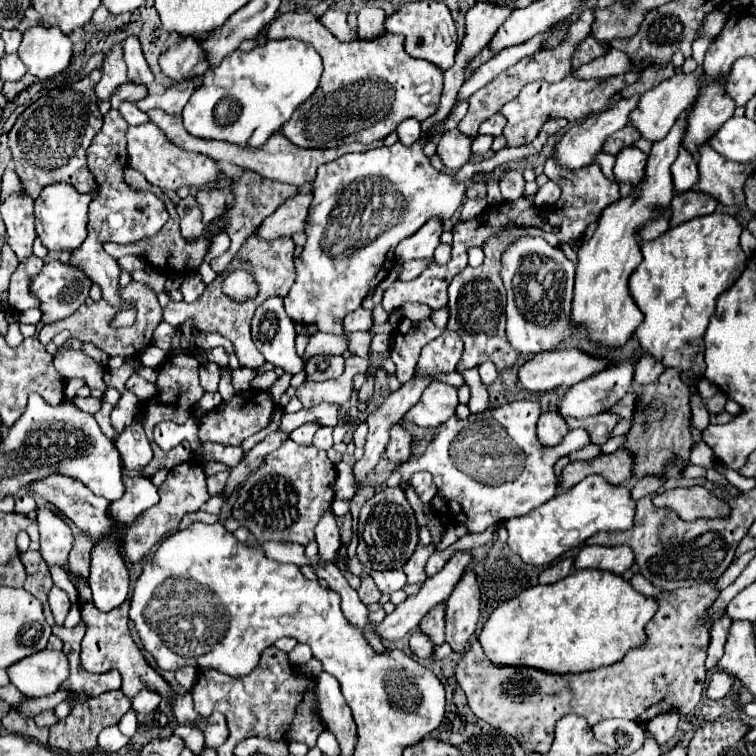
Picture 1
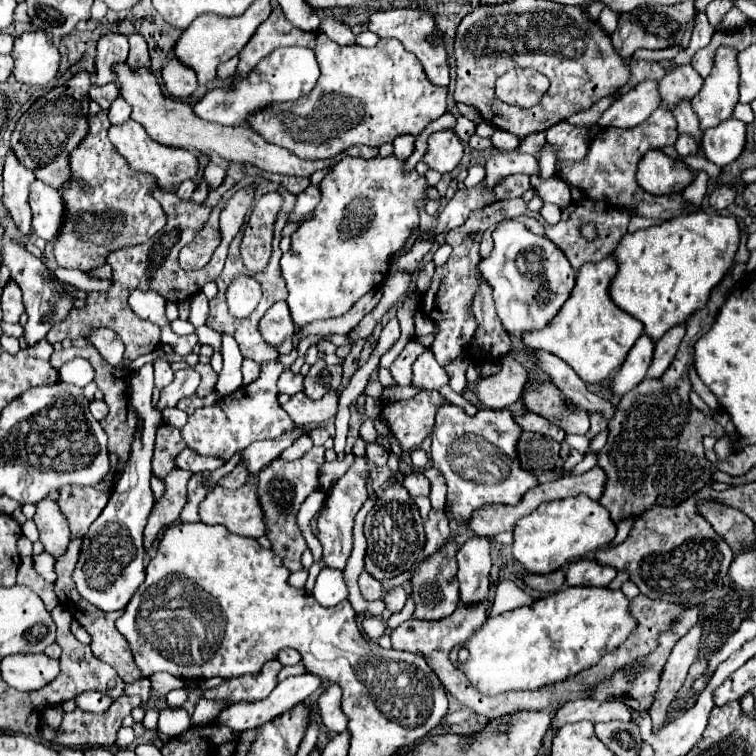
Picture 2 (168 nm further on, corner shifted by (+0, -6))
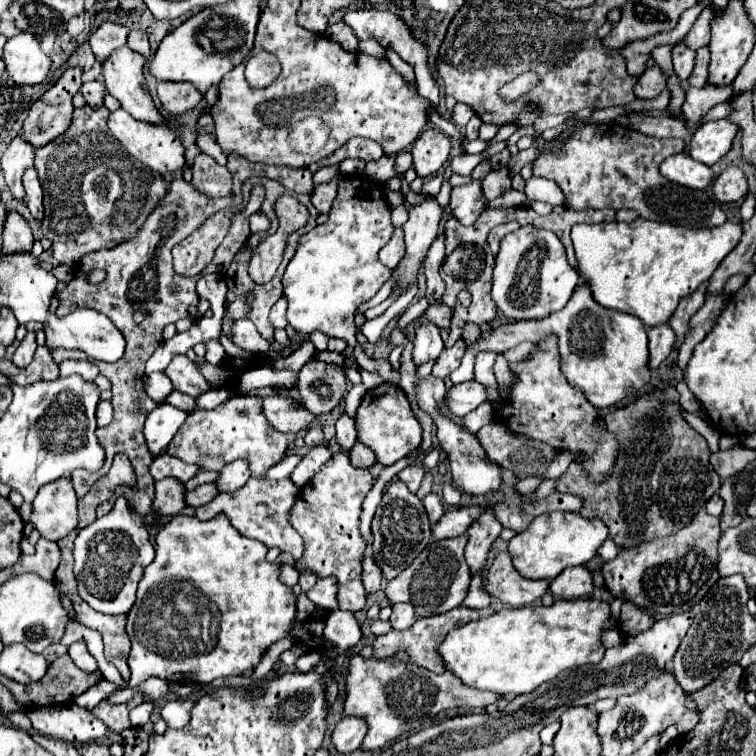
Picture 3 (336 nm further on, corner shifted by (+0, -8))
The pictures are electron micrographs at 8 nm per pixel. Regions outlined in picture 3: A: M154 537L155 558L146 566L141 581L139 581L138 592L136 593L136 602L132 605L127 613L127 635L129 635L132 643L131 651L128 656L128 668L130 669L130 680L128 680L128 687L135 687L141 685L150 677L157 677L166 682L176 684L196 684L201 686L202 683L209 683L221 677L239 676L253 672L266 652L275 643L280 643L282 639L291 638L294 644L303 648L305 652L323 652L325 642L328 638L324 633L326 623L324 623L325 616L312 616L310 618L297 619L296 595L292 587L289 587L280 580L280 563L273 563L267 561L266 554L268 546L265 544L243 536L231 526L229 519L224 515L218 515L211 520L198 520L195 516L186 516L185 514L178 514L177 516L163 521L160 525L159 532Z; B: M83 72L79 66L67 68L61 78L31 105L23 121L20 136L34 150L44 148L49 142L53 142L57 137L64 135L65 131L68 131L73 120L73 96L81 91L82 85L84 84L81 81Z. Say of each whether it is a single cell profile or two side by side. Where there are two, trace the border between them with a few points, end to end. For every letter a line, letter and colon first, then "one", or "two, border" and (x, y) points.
A: one
B: one

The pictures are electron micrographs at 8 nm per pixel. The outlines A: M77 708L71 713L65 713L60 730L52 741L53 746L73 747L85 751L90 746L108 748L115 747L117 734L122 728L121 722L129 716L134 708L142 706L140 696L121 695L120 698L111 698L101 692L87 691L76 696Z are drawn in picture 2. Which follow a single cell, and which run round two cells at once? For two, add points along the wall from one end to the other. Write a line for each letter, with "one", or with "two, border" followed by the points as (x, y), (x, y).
A: two, border (114, 699), (108, 708), (101, 712), (85, 711), (77, 707)

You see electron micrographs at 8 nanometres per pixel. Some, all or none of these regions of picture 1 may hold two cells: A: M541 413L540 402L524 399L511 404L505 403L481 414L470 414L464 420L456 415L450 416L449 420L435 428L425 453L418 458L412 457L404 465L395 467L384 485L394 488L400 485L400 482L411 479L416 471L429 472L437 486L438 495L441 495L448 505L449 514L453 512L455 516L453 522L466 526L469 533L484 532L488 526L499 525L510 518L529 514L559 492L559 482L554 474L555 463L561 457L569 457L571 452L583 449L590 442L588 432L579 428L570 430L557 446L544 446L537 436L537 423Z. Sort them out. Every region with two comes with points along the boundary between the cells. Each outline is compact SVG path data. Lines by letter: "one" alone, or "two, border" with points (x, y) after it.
A: one

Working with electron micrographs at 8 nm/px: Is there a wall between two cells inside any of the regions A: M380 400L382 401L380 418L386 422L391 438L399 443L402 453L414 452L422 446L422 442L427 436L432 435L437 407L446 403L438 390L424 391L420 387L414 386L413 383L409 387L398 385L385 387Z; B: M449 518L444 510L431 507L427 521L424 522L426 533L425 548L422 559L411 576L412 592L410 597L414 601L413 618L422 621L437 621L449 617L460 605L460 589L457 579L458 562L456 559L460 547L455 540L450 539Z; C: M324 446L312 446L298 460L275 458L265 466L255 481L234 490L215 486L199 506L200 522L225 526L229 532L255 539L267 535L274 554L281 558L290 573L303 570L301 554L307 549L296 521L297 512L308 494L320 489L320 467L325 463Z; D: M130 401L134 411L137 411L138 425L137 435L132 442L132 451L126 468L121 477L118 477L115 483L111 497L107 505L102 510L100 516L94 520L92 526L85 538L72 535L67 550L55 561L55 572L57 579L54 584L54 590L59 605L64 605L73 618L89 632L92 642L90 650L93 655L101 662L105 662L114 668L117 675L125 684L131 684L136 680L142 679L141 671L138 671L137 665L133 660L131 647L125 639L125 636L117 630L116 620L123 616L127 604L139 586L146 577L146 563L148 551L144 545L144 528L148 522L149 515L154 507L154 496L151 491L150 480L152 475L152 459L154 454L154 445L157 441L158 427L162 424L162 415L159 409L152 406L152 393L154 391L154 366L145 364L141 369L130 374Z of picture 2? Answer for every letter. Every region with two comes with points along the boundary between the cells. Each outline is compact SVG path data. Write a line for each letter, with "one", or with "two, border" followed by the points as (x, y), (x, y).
A: two, border (422, 390), (412, 397), (382, 401)
B: two, border (450, 540), (447, 540), (423, 558)
C: two, border (256, 481), (257, 500), (263, 514), (266, 534)
D: two, border (82, 538), (78, 558), (71, 572), (76, 590), (83, 598), (105, 611), (123, 610)

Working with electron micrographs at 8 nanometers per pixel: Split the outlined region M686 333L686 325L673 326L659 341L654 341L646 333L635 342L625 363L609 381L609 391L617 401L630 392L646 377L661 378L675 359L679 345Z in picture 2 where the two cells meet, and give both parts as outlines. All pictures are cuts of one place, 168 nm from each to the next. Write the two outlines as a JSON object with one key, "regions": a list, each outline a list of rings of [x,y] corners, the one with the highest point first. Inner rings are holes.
{"regions":[[[[686,325],[673,326],[667,330],[654,346],[653,360],[650,362],[646,377],[661,378],[675,359],[679,345],[686,333]]],[[[646,333],[635,342],[625,363],[608,383],[609,391],[613,394],[615,401],[623,394],[633,390],[639,382],[646,378],[650,362],[653,360],[655,343],[656,341]]]]}

